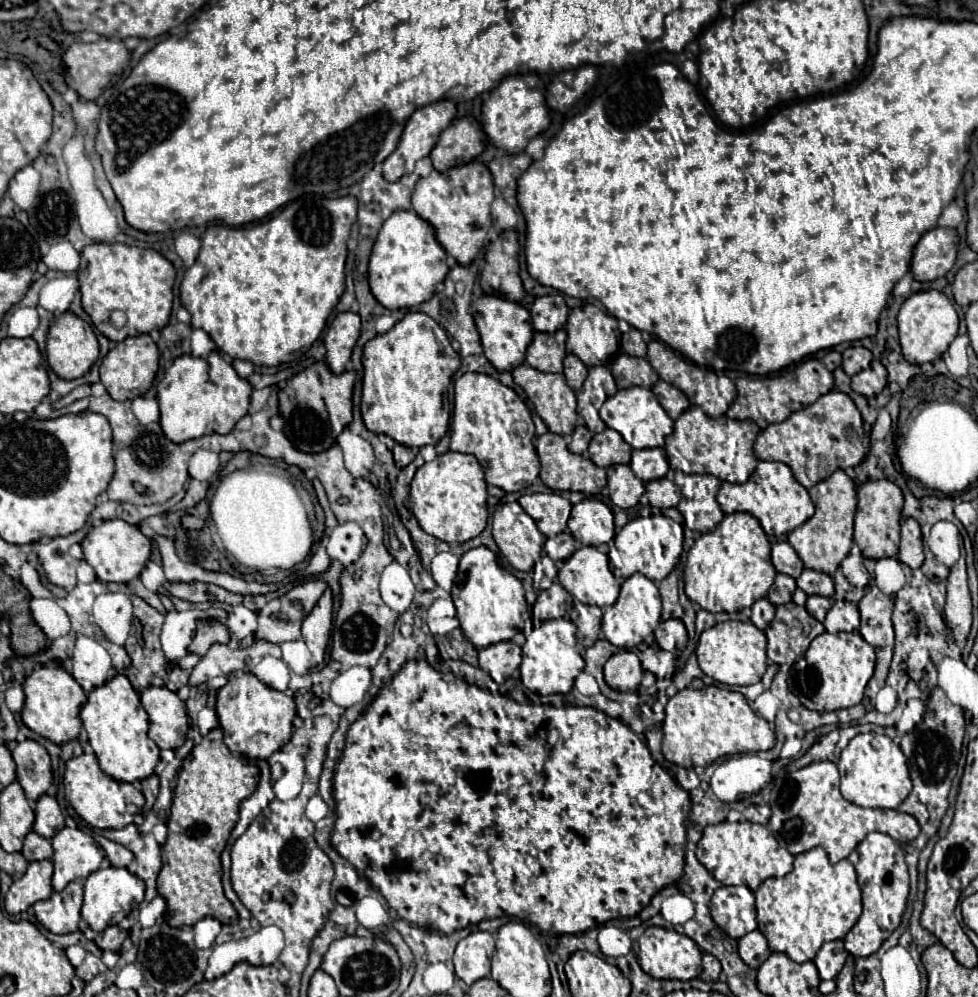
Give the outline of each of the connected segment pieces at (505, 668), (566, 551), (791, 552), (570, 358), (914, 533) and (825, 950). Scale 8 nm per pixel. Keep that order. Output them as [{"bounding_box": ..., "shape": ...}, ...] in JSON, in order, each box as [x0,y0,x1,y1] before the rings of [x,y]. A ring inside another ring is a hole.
[{"bounding_box":[478,640,522,684],"shape":[[[512,640],[482,648],[478,654],[480,654],[480,668],[485,670],[496,684],[508,680],[522,662],[522,650]]]},{"bounding_box":[544,532,576,560],"shape":[[[562,532],[556,536],[550,536],[544,544],[544,552],[552,558],[552,560],[566,560],[570,554],[574,554],[576,544],[570,532]]]},{"bounding_box":[772,542,802,578],"shape":[[[776,542],[772,546],[772,564],[778,572],[798,578],[802,574],[802,560],[798,558],[796,550],[788,542]]]},{"bounding_box":[564,354,588,390],"shape":[[[566,354],[566,358],[564,358],[564,376],[566,376],[568,386],[572,390],[580,390],[586,376],[588,376],[588,368],[574,354]]]},{"bounding_box":[898,518,924,568],"shape":[[[904,518],[900,524],[900,552],[898,560],[910,568],[920,568],[924,562],[922,532],[914,518]]]},{"bounding_box":[814,940,848,980],"shape":[[[832,940],[832,942],[826,942],[816,958],[814,958],[814,964],[818,968],[818,974],[822,980],[832,980],[838,976],[838,972],[842,970],[844,962],[848,958],[848,952],[844,950],[844,944],[842,940]]]}]

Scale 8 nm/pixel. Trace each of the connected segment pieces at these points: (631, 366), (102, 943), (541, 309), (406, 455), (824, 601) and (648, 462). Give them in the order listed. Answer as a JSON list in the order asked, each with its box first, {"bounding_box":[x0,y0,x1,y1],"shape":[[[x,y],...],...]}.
[{"bounding_box":[612,354,658,388],"shape":[[[618,354],[618,358],[612,362],[612,376],[618,388],[628,386],[652,388],[658,380],[658,374],[654,372],[646,358],[636,358],[628,354]]]},{"bounding_box":[94,926,128,952],"shape":[[[110,926],[110,928],[106,928],[104,932],[96,934],[96,940],[94,940],[94,942],[96,942],[96,946],[98,946],[100,950],[120,952],[120,948],[122,948],[126,936],[128,936],[126,930],[118,928],[118,926]]]},{"bounding_box":[530,294,568,332],"shape":[[[560,294],[540,296],[530,308],[532,326],[538,332],[556,332],[566,324],[568,306]]]},{"bounding_box":[392,444,416,468],"shape":[[[396,444],[392,452],[394,452],[394,462],[396,462],[398,468],[408,466],[414,460],[414,456],[416,456],[408,446],[402,446],[402,444]]]},{"bounding_box":[806,596,832,622],"shape":[[[808,596],[808,600],[806,600],[806,610],[818,622],[824,622],[824,616],[830,610],[830,606],[832,606],[832,600],[830,598],[824,598],[824,596]]]},{"bounding_box":[630,448,670,482],"shape":[[[664,448],[634,450],[634,452],[632,452],[630,468],[632,468],[634,474],[636,474],[640,480],[644,480],[644,482],[662,478],[662,476],[666,476],[668,470],[670,470]]]}]

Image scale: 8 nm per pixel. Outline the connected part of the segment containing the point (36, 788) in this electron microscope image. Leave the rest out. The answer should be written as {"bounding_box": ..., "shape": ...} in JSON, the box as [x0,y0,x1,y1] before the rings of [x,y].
{"bounding_box":[12,740,52,804],"shape":[[[34,740],[18,742],[18,746],[12,750],[12,756],[18,766],[18,782],[24,788],[30,804],[34,804],[52,784],[50,756],[46,748]]]}

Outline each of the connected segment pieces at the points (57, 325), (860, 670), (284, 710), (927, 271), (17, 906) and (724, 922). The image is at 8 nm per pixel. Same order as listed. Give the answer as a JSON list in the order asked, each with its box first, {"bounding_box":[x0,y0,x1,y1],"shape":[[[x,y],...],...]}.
[{"bounding_box":[46,312,100,380],"shape":[[[66,312],[62,316],[58,316],[54,320],[54,324],[50,326],[50,334],[48,334],[48,344],[46,344],[46,354],[48,354],[48,362],[50,368],[64,380],[74,380],[84,376],[90,366],[98,360],[100,356],[100,346],[96,340],[96,334],[92,330],[92,326],[82,320],[80,316]]]},{"bounding_box":[794,632,876,712],"shape":[[[824,632],[808,646],[806,662],[808,666],[802,674],[802,680],[794,684],[794,692],[798,694],[802,706],[818,712],[832,712],[862,702],[864,688],[874,674],[876,656],[874,648],[858,632]]]},{"bounding_box":[216,672,296,760],"shape":[[[238,672],[228,676],[226,686],[218,690],[216,714],[220,720],[220,728],[224,730],[224,744],[232,754],[250,760],[268,760],[276,750],[280,750],[290,740],[296,704],[288,692],[278,692],[262,684],[250,672]]]},{"bounding_box":[912,228,958,282],"shape":[[[934,228],[916,244],[912,258],[912,274],[920,282],[946,276],[956,262],[958,232],[954,228]]]},{"bounding_box":[4,860,52,914],"shape":[[[38,860],[30,862],[22,878],[14,880],[10,886],[10,896],[4,898],[4,908],[8,914],[20,914],[28,910],[38,900],[46,900],[52,894],[52,862]]]},{"bounding_box":[710,886,758,940],"shape":[[[720,886],[712,896],[710,912],[714,922],[736,940],[758,926],[754,892],[748,886]]]}]

